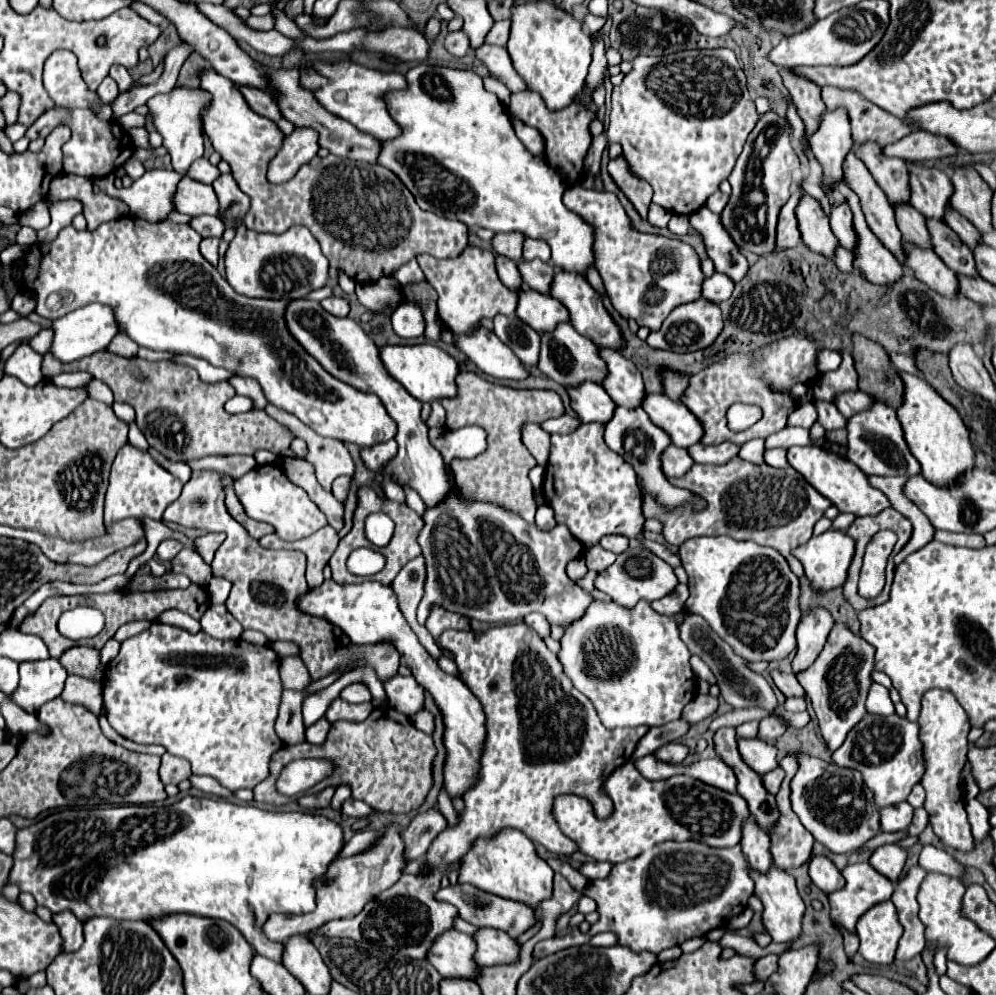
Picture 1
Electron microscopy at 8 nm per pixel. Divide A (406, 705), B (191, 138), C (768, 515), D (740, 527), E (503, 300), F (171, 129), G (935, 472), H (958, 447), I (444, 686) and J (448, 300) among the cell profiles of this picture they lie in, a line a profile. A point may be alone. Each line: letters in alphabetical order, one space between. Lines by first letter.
A
B F
C D
E J
G H
I

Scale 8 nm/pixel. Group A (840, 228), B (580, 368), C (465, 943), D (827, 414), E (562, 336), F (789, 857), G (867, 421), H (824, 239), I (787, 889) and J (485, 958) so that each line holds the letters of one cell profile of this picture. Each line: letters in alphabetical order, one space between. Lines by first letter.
A
B E
C
D
F
G
H
I
J

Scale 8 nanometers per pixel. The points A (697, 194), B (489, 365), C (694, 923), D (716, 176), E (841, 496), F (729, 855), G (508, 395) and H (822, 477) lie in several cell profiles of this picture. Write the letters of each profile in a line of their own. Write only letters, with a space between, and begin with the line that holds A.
A D
B
C F
E H
G

